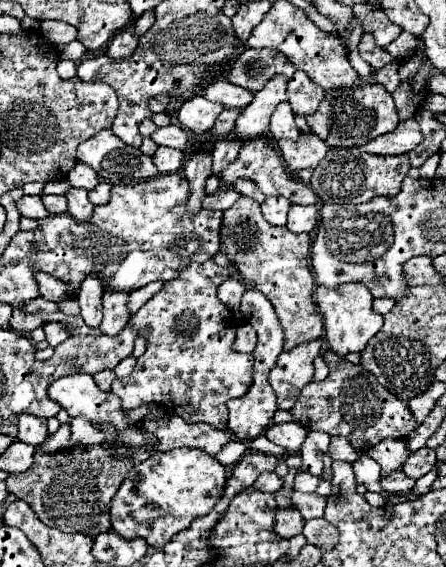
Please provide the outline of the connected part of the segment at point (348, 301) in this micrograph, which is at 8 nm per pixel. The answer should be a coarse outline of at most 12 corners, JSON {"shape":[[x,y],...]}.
{"shape":[[365,285],[317,287],[327,345],[361,353],[383,327]]}

